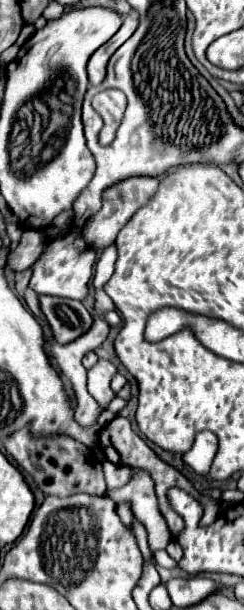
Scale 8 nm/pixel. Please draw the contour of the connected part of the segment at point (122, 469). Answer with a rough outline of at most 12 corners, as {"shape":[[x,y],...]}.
{"shape":[[103,462],[109,488],[131,482],[135,470],[129,466]]}

